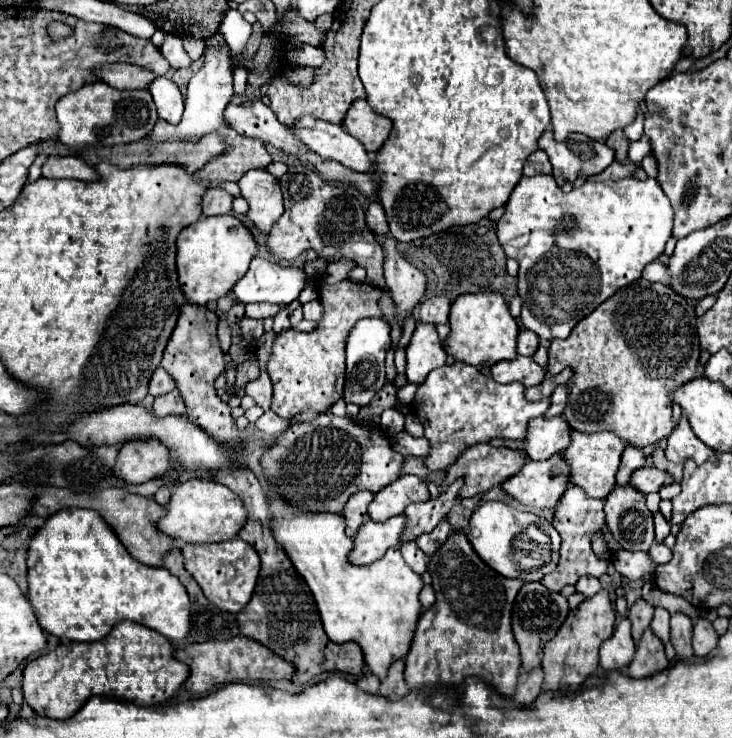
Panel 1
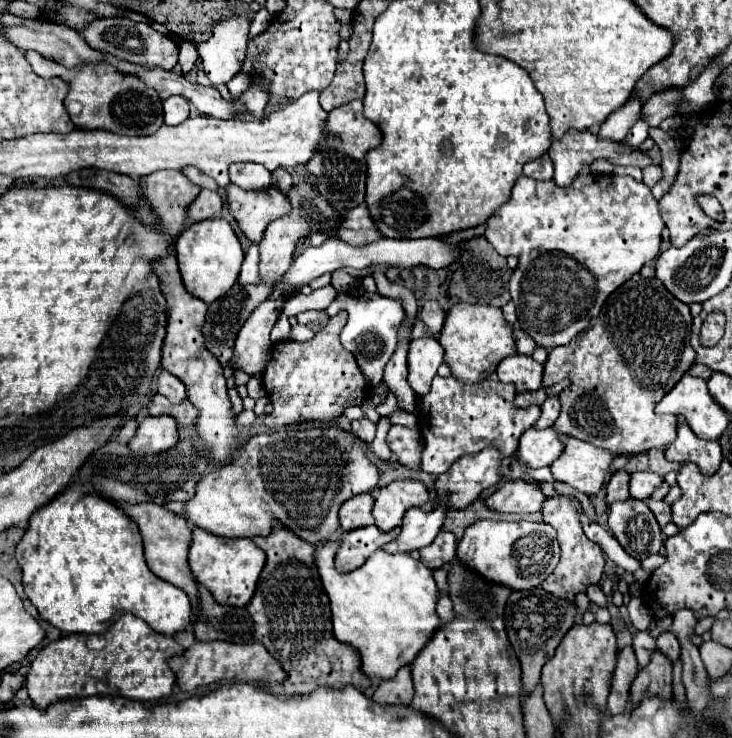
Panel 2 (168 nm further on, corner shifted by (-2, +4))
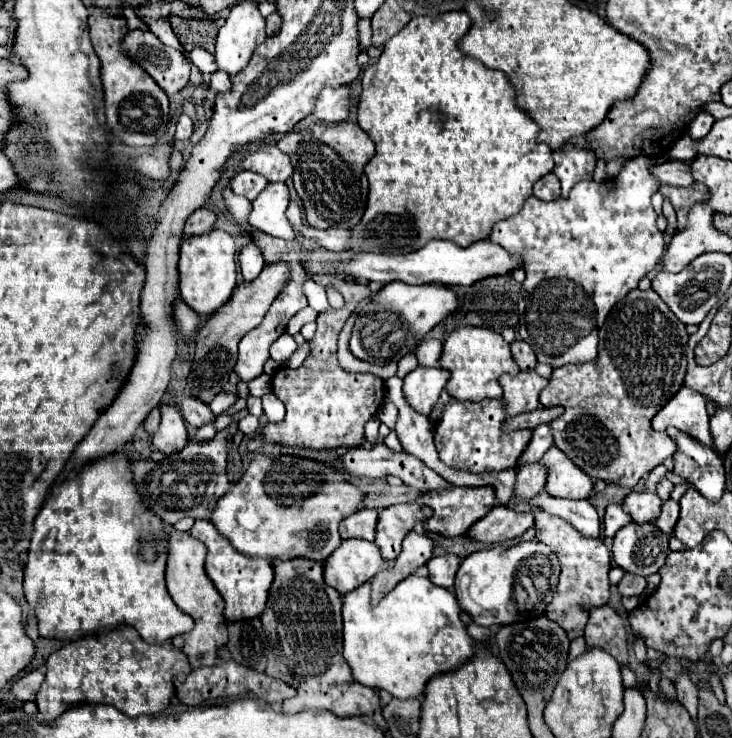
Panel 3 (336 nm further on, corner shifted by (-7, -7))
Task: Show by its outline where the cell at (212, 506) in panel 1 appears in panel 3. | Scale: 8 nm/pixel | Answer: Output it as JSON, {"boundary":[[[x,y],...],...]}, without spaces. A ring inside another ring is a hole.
{"boundary":[[[256,455],[254,461],[250,463],[250,467],[246,469],[244,477],[242,477],[238,483],[234,483],[232,489],[218,501],[216,509],[212,511],[212,523],[214,523],[216,529],[218,529],[222,535],[226,535],[226,537],[230,539],[230,543],[232,543],[240,553],[244,553],[244,555],[264,557],[264,559],[266,559],[266,557],[268,557],[268,559],[294,559],[294,557],[304,557],[304,559],[312,559],[312,561],[322,563],[322,561],[342,543],[342,539],[338,541],[338,523],[340,523],[342,519],[346,519],[348,515],[356,513],[356,509],[362,507],[362,501],[364,501],[364,495],[358,491],[358,487],[354,487],[352,483],[346,483],[346,481],[342,479],[342,473],[330,469],[330,467],[324,465],[324,463],[316,463],[316,461],[308,461],[308,459],[298,459],[298,457],[292,457],[292,455],[280,455],[280,459],[272,459],[272,461],[270,461],[270,457],[266,457],[266,455]]]}

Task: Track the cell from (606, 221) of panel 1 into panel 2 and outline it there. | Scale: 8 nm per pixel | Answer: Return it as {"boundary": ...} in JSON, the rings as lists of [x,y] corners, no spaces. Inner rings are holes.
{"boundary":[[[609,174],[609,176],[577,176],[573,180],[573,184],[569,184],[567,188],[559,188],[553,180],[533,180],[529,176],[521,176],[515,186],[513,186],[513,194],[511,194],[511,200],[507,204],[503,204],[489,220],[487,220],[487,230],[485,230],[485,238],[493,244],[493,248],[503,254],[503,256],[517,256],[519,258],[519,264],[517,268],[513,270],[513,276],[509,280],[509,286],[511,286],[511,298],[517,306],[517,320],[521,324],[521,328],[525,332],[529,332],[529,336],[537,342],[537,346],[543,346],[547,350],[555,348],[555,346],[563,346],[563,344],[569,344],[581,330],[587,328],[587,324],[599,314],[603,302],[607,300],[607,296],[617,290],[623,282],[627,282],[633,274],[637,274],[647,262],[651,262],[657,254],[659,254],[659,246],[661,246],[661,232],[665,228],[665,222],[661,218],[661,212],[659,212],[659,204],[657,200],[653,198],[651,194],[651,188],[645,186],[643,182],[637,182],[635,178],[631,176],[615,176],[615,174]]]}

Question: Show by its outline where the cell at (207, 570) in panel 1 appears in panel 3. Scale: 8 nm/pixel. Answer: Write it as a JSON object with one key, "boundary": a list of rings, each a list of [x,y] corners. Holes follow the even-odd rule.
{"boundary":[[[196,519],[190,535],[198,541],[202,541],[208,549],[208,557],[206,557],[206,573],[212,579],[212,583],[216,585],[216,589],[220,591],[226,609],[224,609],[224,617],[226,621],[236,621],[236,619],[254,619],[258,615],[262,615],[264,607],[266,607],[266,599],[268,599],[268,591],[274,579],[274,569],[272,569],[272,561],[270,559],[260,559],[260,557],[248,557],[240,551],[236,551],[230,541],[220,535],[216,531],[216,527],[210,521],[204,519]]]}

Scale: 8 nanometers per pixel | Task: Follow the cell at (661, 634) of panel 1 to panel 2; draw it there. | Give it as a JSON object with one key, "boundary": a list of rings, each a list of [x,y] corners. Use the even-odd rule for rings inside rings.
{"boundary":[[[671,630],[659,634],[659,638],[657,638],[657,648],[659,648],[663,654],[667,654],[669,660],[677,660],[679,654],[681,654],[681,652],[679,652],[679,642],[677,642],[677,638],[675,638],[675,634],[673,634]]]}

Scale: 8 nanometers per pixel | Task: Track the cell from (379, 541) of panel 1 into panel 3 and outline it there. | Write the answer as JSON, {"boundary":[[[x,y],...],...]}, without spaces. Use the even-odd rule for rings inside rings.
{"boundary":[[[348,539],[324,561],[324,581],[344,595],[390,567],[392,561],[382,559],[376,543]]]}

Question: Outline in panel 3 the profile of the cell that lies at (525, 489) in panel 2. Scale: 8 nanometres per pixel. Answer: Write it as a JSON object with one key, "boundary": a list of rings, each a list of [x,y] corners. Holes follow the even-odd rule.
{"boundary":[[[496,505],[468,529],[466,537],[472,541],[494,545],[512,537],[520,537],[530,527],[534,527],[532,513],[516,513],[510,507]]]}

